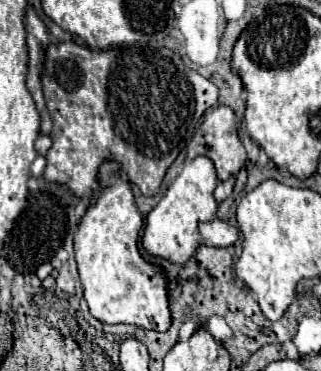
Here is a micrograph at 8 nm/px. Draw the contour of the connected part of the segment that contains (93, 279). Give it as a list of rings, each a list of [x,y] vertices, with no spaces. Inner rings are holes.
[[[105,161],[99,169],[99,179],[103,183],[103,191],[99,199],[87,209],[83,215],[77,235],[75,235],[75,259],[79,267],[79,277],[83,285],[83,297],[89,305],[89,311],[95,319],[101,323],[117,325],[117,323],[127,323],[127,325],[137,325],[141,329],[153,329],[153,331],[167,331],[171,325],[171,311],[169,311],[169,281],[165,279],[165,273],[159,271],[153,263],[145,261],[141,251],[139,251],[139,233],[143,227],[143,217],[137,211],[133,191],[127,183],[127,179],[119,177],[119,163],[115,161]]]

